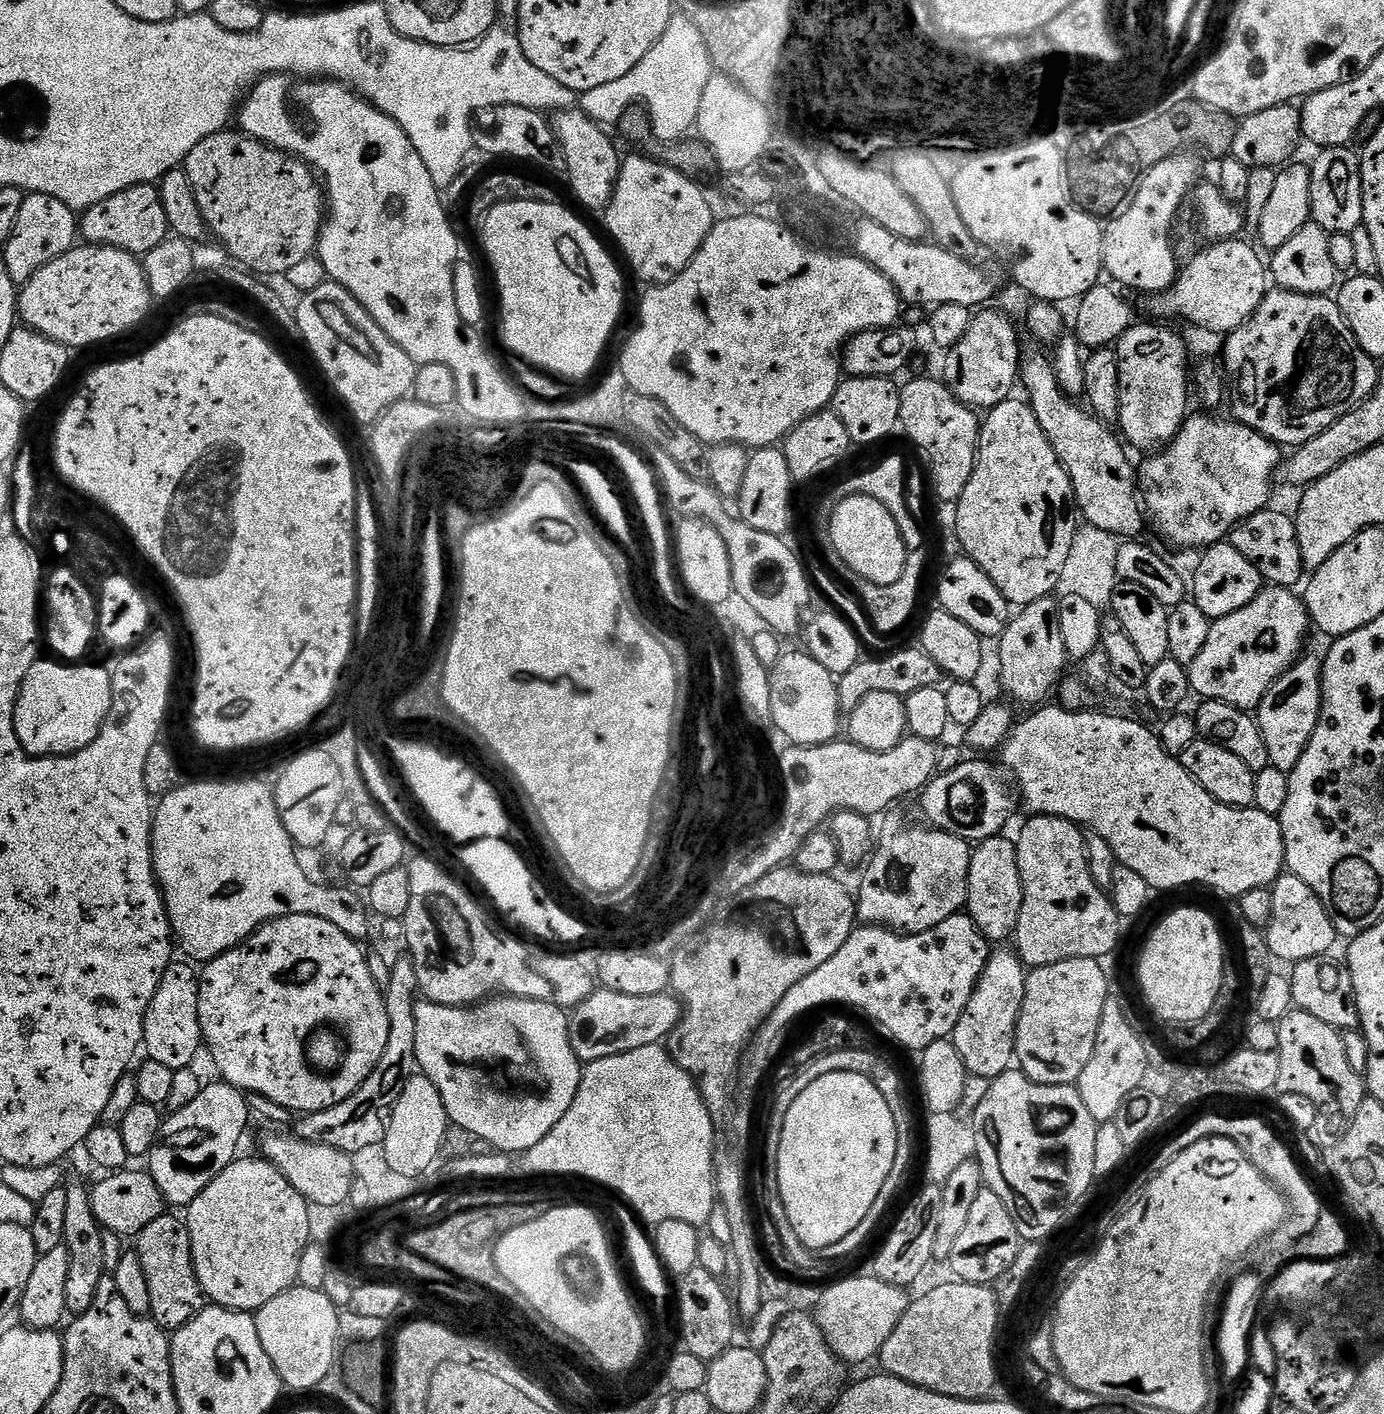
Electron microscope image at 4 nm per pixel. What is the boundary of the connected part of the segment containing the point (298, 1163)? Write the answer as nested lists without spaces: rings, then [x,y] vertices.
[[[295,1134],[288,1136],[268,1136],[264,1140],[263,1159],[280,1171],[306,1198],[309,1204],[317,1203],[321,1206],[338,1206],[339,1204],[349,1202],[352,1181],[358,1176],[358,1171],[352,1165],[353,1157],[342,1150],[334,1150],[330,1146],[318,1146],[305,1140],[299,1140]]]

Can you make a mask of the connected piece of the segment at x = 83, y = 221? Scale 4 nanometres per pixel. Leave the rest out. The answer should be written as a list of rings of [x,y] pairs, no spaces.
[[[156,184],[130,186],[130,190],[122,190],[122,194],[114,194],[106,202],[98,202],[98,206],[90,206],[79,217],[78,232],[87,243],[126,250],[131,256],[143,258],[158,242],[170,236],[159,187]]]

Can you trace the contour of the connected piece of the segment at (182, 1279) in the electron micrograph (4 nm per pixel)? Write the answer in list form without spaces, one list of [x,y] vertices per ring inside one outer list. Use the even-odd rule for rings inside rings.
[[[171,1214],[159,1216],[150,1222],[150,1226],[146,1226],[146,1230],[135,1236],[134,1244],[135,1254],[142,1262],[142,1271],[146,1274],[150,1290],[151,1319],[159,1328],[169,1333],[177,1332],[206,1306],[206,1297],[194,1270],[187,1223]]]

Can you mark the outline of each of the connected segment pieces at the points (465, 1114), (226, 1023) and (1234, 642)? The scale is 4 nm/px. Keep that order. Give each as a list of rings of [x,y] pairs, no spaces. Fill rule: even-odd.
[[[501,995],[479,1006],[463,1008],[420,1002],[416,1005],[416,1063],[422,1075],[438,1086],[451,1123],[462,1126],[473,1137],[490,1142],[497,1153],[523,1154],[538,1146],[558,1126],[562,1114],[570,1110],[574,1094],[578,1094],[582,1065],[574,1054],[574,1046],[570,1046],[569,1019],[569,1013],[552,1000]]]
[[[294,914],[263,924],[253,936],[242,941],[237,948],[231,948],[226,954],[207,961],[203,965],[204,970],[202,968],[199,973],[198,1018],[206,1052],[208,1050],[212,1055],[212,1060],[220,1071],[219,1079],[225,1084],[239,1088],[245,1094],[253,1092],[262,1095],[295,1114],[321,1112],[330,1106],[338,1106],[338,1102],[346,1102],[346,1098],[350,1098],[350,1094],[354,1094],[354,1090],[358,1090],[358,1086],[362,1086],[362,1082],[366,1082],[366,1078],[370,1078],[370,1074],[378,1066],[386,1050],[386,1037],[390,1035],[390,1018],[386,1018],[384,993],[380,992],[371,978],[368,957],[360,947],[361,945],[351,936],[342,934],[338,926],[317,916]]]
[[[1266,586],[1250,606],[1242,606],[1242,610],[1234,610],[1234,614],[1212,621],[1206,646],[1198,658],[1187,665],[1189,689],[1204,700],[1256,710],[1276,680],[1300,659],[1305,651],[1308,628],[1310,632],[1308,609],[1303,599],[1291,588]]]

